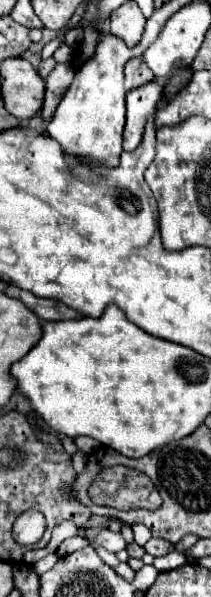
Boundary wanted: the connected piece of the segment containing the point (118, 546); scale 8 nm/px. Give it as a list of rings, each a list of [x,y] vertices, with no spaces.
[[[100,529],[100,533],[92,539],[92,543],[94,543],[94,545],[100,545],[100,547],[104,547],[106,551],[112,551],[112,553],[118,553],[118,551],[122,551],[122,549],[126,547],[124,537],[122,537],[120,533],[110,531],[110,529]]]

